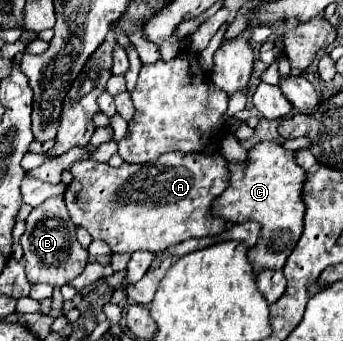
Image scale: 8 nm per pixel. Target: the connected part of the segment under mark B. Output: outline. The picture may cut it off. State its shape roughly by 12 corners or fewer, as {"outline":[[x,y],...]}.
{"outline":[[63,196],[27,218],[29,282],[63,286],[87,264]]}

